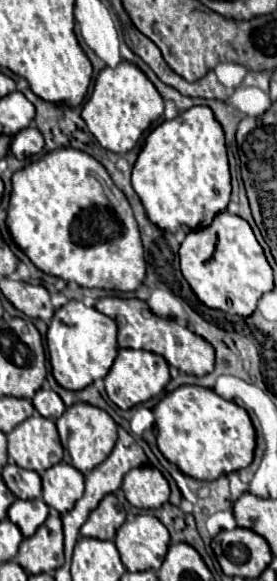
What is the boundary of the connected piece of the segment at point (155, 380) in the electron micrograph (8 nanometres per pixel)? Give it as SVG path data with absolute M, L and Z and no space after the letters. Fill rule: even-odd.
M119 349L119 355L111 367L111 371L105 377L105 391L109 399L119 407L119 409L131 409L159 391L169 383L169 365L161 355L155 355L151 351L135 351L135 349Z

